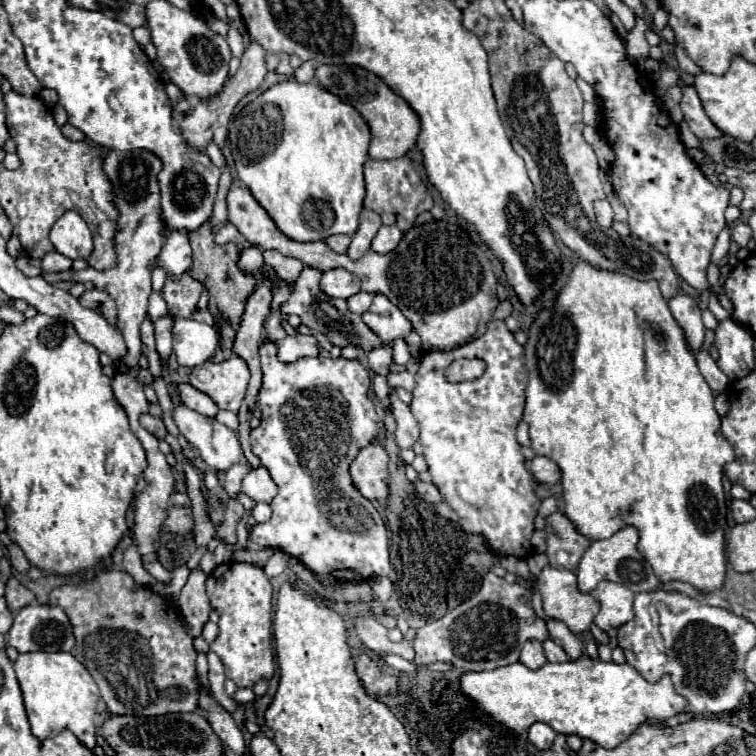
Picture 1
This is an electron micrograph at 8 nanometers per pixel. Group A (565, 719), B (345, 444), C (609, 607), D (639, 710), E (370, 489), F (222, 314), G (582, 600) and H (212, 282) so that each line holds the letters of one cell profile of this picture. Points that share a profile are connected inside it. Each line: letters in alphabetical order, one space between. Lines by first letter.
A D
B
C
E
F H
G

